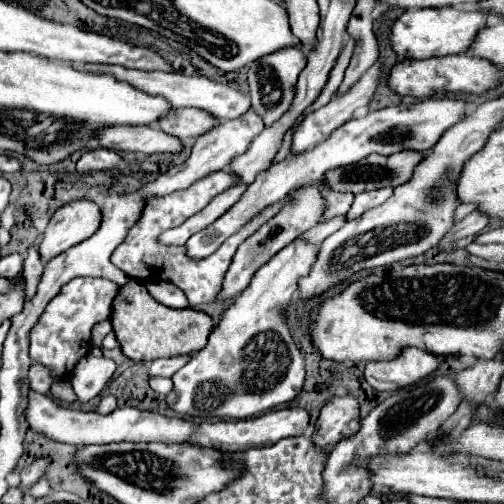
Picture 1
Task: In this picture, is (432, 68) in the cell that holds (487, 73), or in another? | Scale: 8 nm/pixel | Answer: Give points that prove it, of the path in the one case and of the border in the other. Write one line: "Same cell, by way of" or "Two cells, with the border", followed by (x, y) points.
Same cell, by way of (438, 62)

